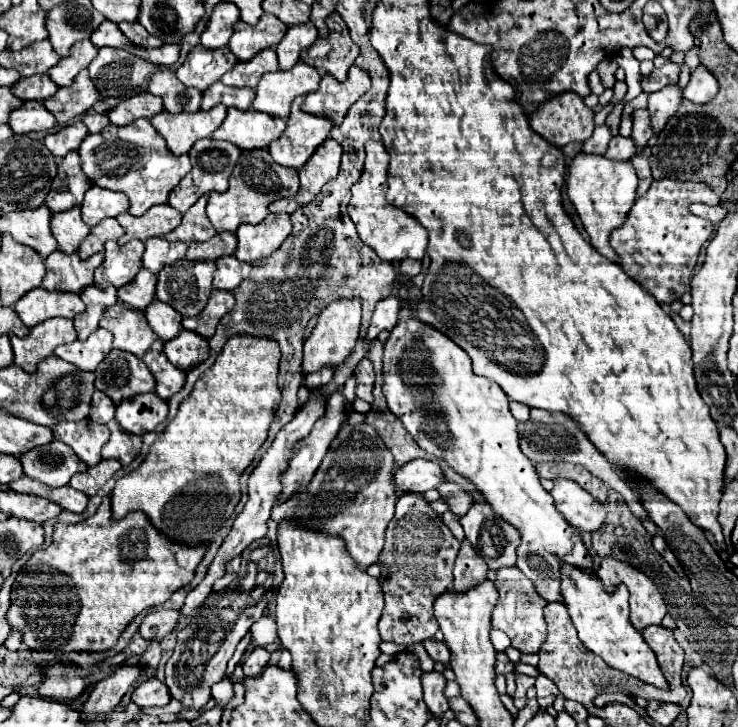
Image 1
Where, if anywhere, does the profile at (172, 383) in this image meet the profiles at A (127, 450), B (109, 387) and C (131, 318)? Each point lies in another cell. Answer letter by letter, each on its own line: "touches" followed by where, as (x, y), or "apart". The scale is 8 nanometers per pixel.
A: apart
B: touches (151, 373)
C: touches (149, 347)

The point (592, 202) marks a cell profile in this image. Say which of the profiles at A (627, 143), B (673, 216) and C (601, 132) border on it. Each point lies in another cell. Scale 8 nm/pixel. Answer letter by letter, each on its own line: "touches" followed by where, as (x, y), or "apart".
A: touches (615, 159)
B: touches (616, 228)
C: touches (592, 153)

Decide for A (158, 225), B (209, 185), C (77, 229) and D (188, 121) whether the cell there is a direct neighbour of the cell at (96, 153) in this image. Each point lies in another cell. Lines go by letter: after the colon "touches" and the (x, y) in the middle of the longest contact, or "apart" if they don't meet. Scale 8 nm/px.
A: touches (146, 211)
B: touches (182, 178)
C: apart
D: touches (164, 140)

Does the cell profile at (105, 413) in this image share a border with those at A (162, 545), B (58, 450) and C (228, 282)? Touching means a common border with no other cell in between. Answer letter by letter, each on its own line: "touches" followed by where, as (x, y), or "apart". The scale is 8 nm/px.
A: apart
B: apart
C: apart

